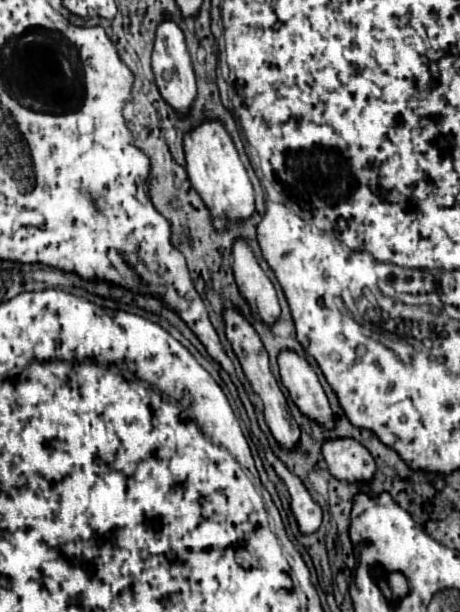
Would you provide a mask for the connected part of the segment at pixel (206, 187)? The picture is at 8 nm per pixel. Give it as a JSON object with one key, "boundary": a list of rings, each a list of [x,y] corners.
{"boundary":[[[204,120],[202,124],[186,132],[184,154],[188,178],[196,188],[196,192],[200,194],[200,198],[204,200],[204,204],[210,208],[214,218],[226,214],[228,220],[244,220],[254,212],[252,184],[222,120]]]}

